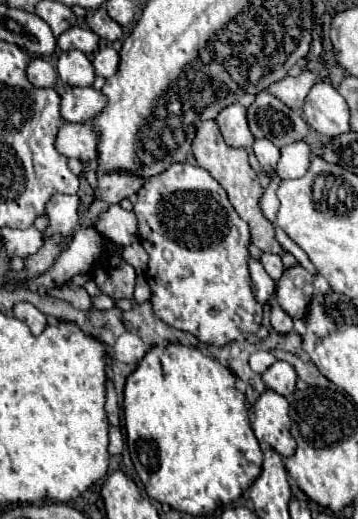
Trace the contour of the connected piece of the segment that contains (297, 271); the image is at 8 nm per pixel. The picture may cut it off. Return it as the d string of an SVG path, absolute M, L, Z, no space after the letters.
M301 265L285 269L281 281L277 281L277 301L283 311L293 319L303 319L303 311L307 311L307 303L311 303L311 295L315 295L313 275Z

